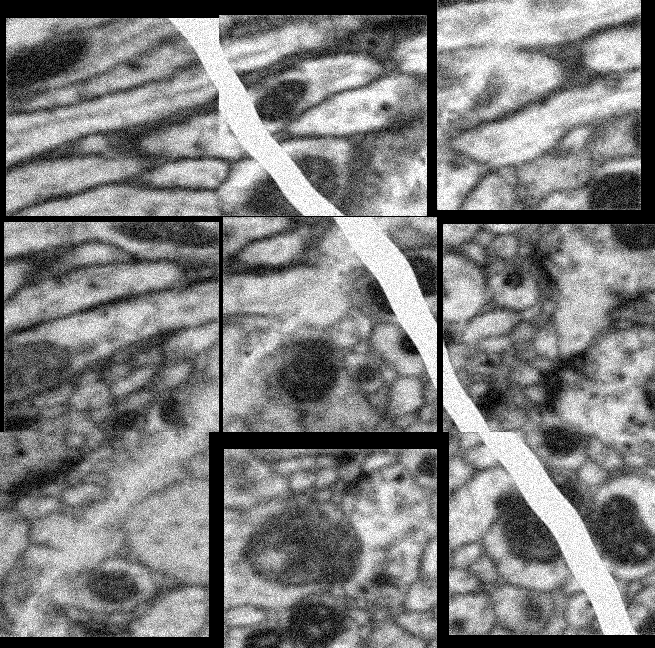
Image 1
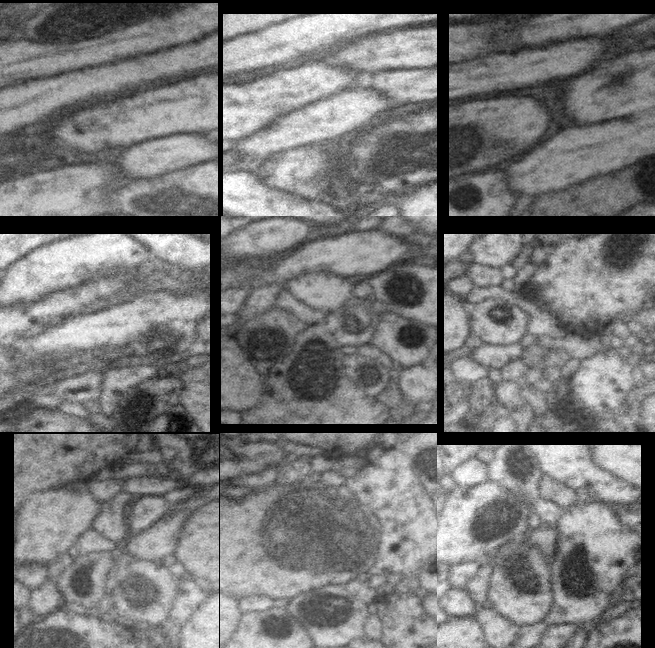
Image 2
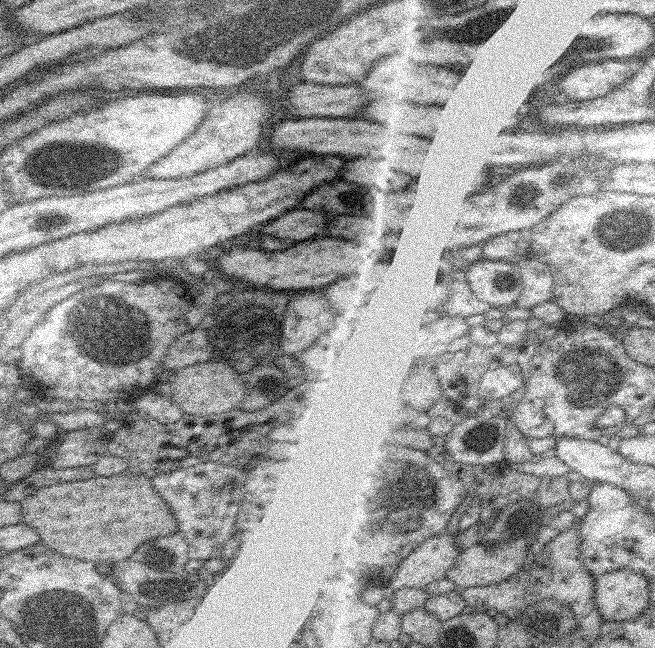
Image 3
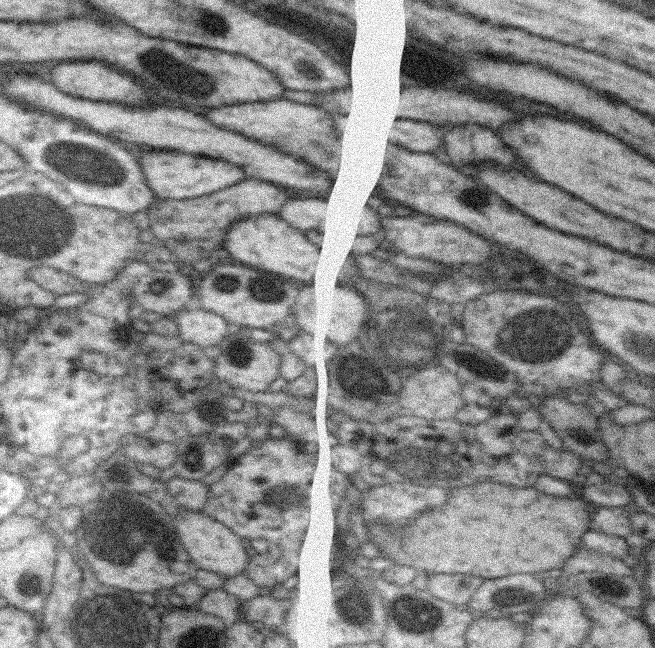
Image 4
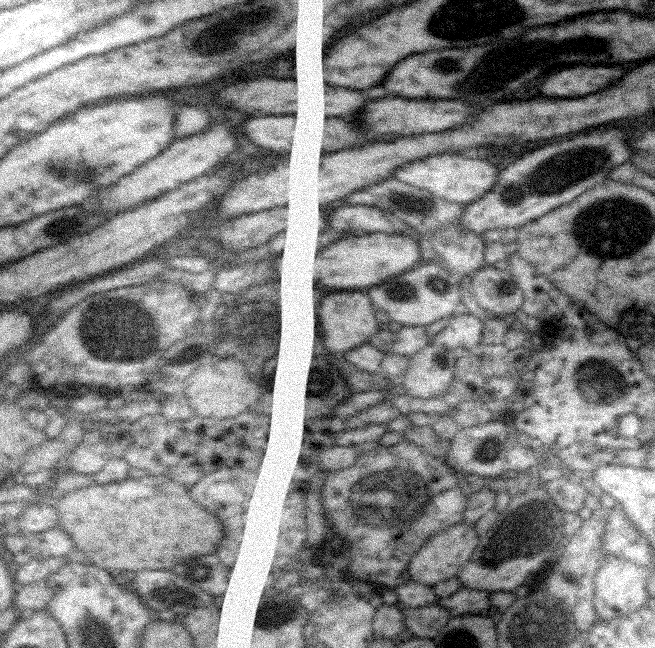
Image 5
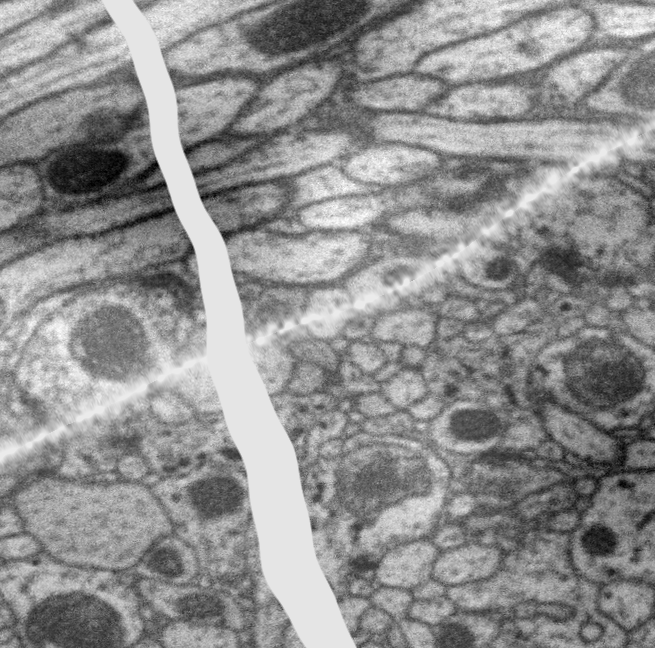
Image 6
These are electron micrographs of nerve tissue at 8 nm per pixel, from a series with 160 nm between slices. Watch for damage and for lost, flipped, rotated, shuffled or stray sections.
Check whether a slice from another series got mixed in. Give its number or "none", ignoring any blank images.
none

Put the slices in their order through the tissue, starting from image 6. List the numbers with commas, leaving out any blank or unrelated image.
6, 3, 5, 4, 1, 2

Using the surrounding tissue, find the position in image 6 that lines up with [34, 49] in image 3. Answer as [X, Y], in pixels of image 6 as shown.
[44, 58]

